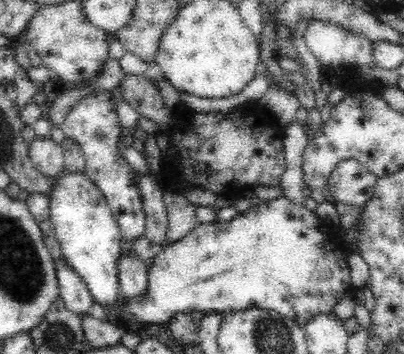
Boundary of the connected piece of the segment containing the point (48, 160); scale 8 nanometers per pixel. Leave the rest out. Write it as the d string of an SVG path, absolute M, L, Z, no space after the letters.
M36 135L29 146L30 161L45 176L57 177L65 171L65 153L60 143L53 138L41 138Z

